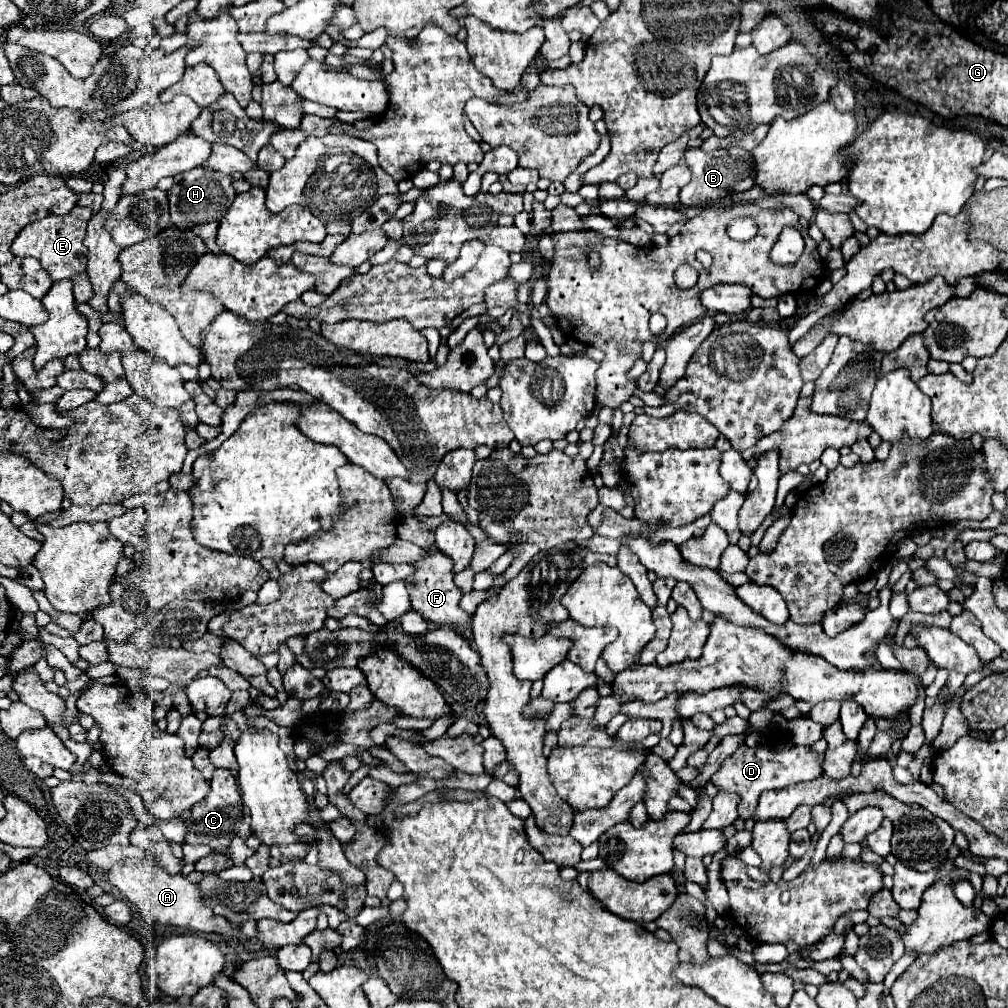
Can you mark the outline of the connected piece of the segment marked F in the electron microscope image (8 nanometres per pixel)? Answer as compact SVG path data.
M429 547L429 551L431 551L429 561L421 561L421 565L415 565L415 575L411 577L411 581L417 583L417 585L413 585L413 593L411 593L411 607L423 619L427 619L431 623L467 627L467 623L471 621L471 615L467 615L459 607L459 599L463 597L463 593L453 581L453 561L451 561L451 557L445 557L441 551L437 551L433 547Z

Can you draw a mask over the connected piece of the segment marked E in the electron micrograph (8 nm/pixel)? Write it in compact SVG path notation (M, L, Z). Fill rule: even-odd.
M73 207L67 215L49 215L45 219L39 219L35 223L29 223L13 241L11 251L21 257L35 257L41 261L43 269L49 273L53 281L59 279L71 279L73 281L73 293L77 303L87 303L93 297L93 285L87 277L87 249L83 245L87 221L93 215L87 207Z

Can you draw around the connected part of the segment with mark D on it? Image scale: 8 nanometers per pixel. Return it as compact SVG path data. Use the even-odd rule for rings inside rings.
M741 745L729 759L723 761L721 769L711 777L711 781L719 789L735 791L741 797L739 817L749 819L755 813L759 795L763 791L783 789L783 787L789 787L789 785L795 785L795 783L817 779L823 773L821 761L823 761L823 755L819 755L819 753L815 753L807 747L801 747L801 745L793 745L793 747L783 749L783 751L777 751L771 745L757 745L757 747Z

